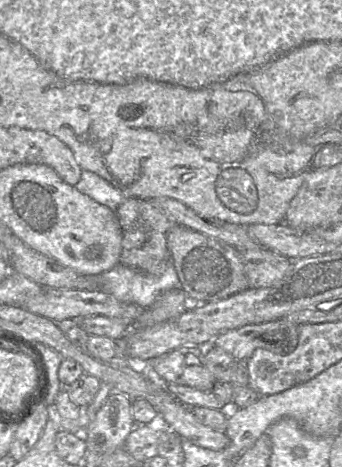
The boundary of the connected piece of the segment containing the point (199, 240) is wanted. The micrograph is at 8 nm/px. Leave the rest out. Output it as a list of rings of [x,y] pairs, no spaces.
[[[176,223],[167,233],[167,245],[190,302],[201,304],[222,300],[250,288],[242,252],[230,244]]]

